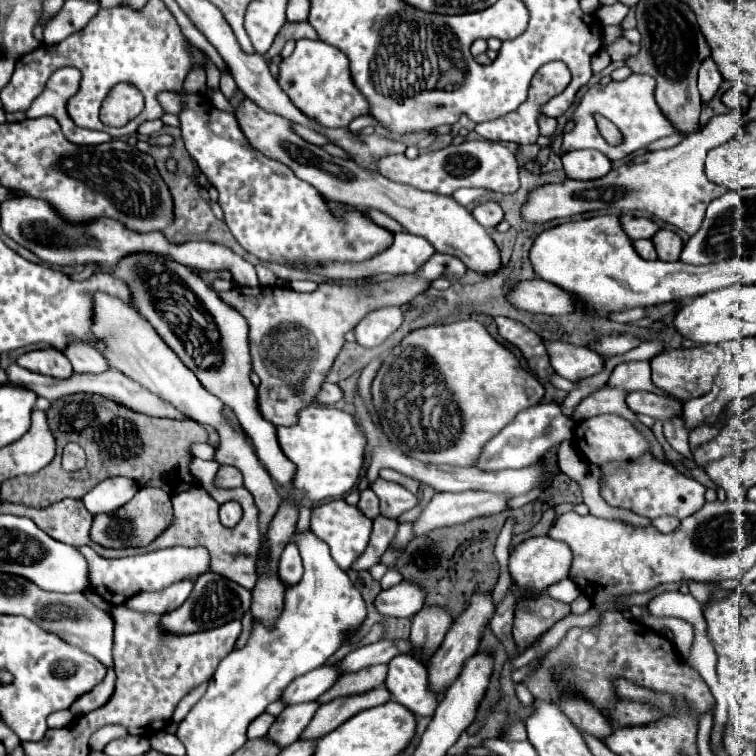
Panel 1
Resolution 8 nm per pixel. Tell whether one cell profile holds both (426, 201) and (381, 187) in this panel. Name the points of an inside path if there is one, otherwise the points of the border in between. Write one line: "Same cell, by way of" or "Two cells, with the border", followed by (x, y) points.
Same cell, by way of (403, 202)

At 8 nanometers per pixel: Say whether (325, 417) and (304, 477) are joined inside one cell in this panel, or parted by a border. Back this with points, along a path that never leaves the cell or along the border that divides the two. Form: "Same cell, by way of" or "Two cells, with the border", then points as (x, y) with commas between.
Same cell, by way of (316, 448)

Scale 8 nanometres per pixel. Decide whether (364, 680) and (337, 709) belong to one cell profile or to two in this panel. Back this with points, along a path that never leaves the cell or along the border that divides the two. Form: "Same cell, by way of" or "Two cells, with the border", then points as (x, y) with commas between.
Two cells, with the border (321, 705), (327, 704), (336, 698), (364, 694), (364, 692), (381, 688), (383, 685)

